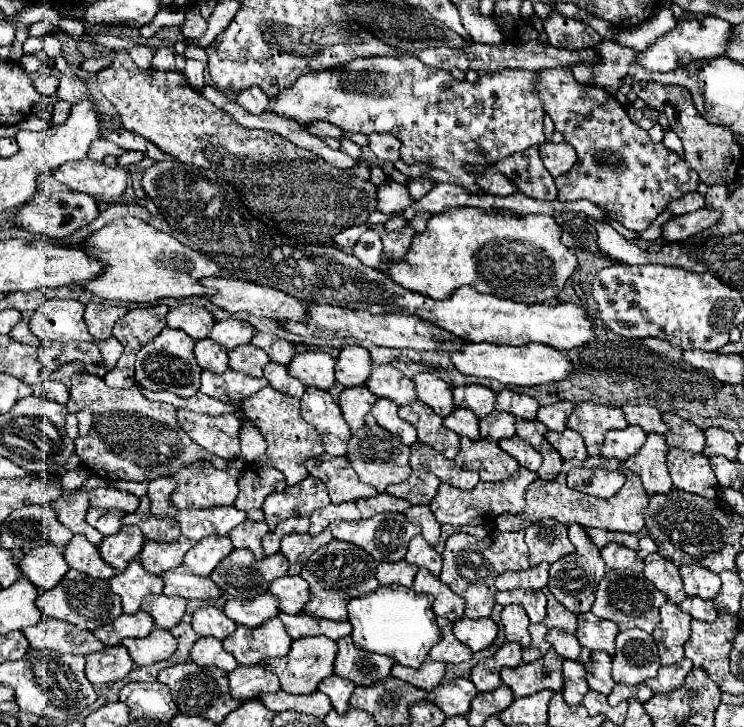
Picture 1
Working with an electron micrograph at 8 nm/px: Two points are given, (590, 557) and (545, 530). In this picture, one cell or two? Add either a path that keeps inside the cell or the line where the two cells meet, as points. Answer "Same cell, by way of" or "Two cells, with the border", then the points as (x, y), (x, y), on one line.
Two cells, with the border (550, 564), (575, 551), (575, 545), (568, 537), (568, 526)

